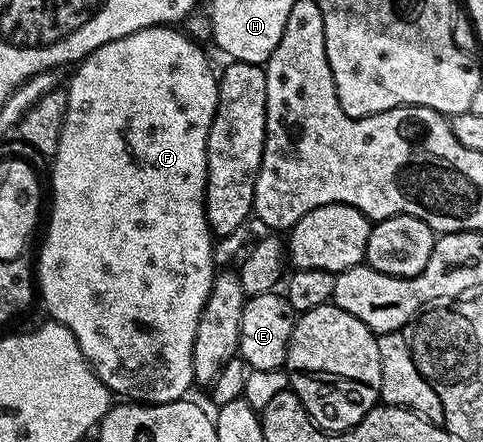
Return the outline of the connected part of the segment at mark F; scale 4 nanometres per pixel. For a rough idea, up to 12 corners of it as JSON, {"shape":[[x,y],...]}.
{"shape":[[170,25],[73,68],[40,303],[175,403],[214,284],[218,75]]}

